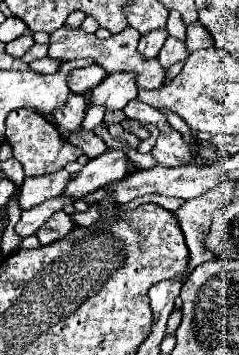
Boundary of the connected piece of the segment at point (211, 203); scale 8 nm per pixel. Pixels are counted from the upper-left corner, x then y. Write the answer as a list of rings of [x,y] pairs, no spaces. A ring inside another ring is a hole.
[[[221,182],[211,188],[209,192],[205,192],[199,198],[187,200],[177,212],[177,220],[179,226],[185,234],[185,244],[189,248],[189,262],[187,262],[187,270],[195,270],[199,264],[209,262],[215,254],[205,250],[205,238],[209,234],[209,226],[211,226],[211,218],[213,212],[219,208],[221,204]]]

